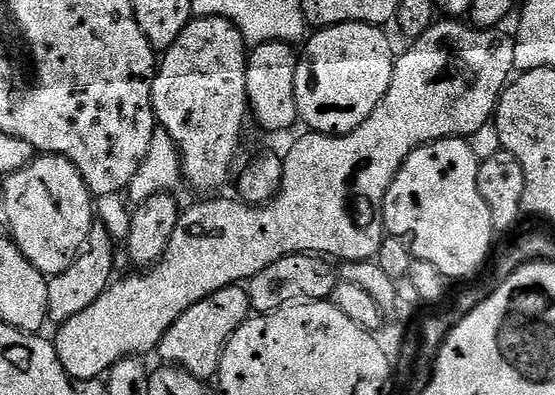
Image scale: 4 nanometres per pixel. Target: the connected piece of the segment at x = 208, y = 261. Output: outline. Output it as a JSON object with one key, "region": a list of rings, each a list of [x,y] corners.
{"region":[[[462,20],[435,21],[434,25],[428,28],[428,32],[424,32],[424,36],[413,39],[407,45],[410,47],[403,54],[401,51],[395,57],[392,84],[388,84],[388,92],[384,96],[384,100],[375,108],[372,116],[368,116],[368,120],[364,120],[364,124],[360,124],[360,128],[356,128],[351,134],[339,134],[337,136],[306,132],[306,135],[287,154],[284,154],[282,187],[278,189],[278,194],[271,202],[267,202],[264,206],[248,206],[245,202],[235,200],[233,197],[230,199],[214,196],[211,197],[214,198],[211,202],[198,202],[187,214],[185,211],[179,217],[176,224],[176,232],[172,232],[172,240],[168,240],[168,248],[159,262],[149,267],[145,272],[134,272],[138,274],[132,275],[131,278],[120,279],[121,277],[119,277],[117,280],[111,281],[110,287],[100,296],[100,300],[96,300],[96,304],[91,304],[89,308],[84,308],[84,312],[80,312],[77,316],[72,316],[72,320],[63,322],[57,327],[58,335],[53,335],[52,338],[56,348],[56,356],[60,356],[60,364],[64,364],[64,368],[71,379],[102,378],[120,360],[135,356],[146,356],[149,350],[150,353],[157,351],[164,332],[168,332],[168,328],[172,328],[172,324],[176,324],[176,320],[180,320],[180,316],[184,316],[184,312],[188,312],[188,308],[192,308],[192,304],[212,296],[212,292],[220,292],[220,288],[225,286],[249,283],[250,279],[256,276],[256,272],[264,272],[264,268],[268,268],[268,264],[276,264],[276,260],[280,260],[289,254],[329,256],[331,259],[338,258],[337,261],[339,263],[369,262],[377,259],[378,249],[381,248],[384,241],[384,227],[382,225],[380,208],[384,204],[388,188],[392,184],[392,180],[396,180],[404,160],[408,160],[408,156],[416,148],[427,146],[433,142],[439,142],[445,138],[469,139],[471,137],[470,134],[484,129],[489,122],[491,125],[498,108],[498,101],[502,98],[502,91],[506,89],[512,75],[515,73],[513,37],[507,36],[505,38],[504,35],[498,33],[502,32],[499,32],[497,29],[478,30],[475,26],[469,25]]]}

